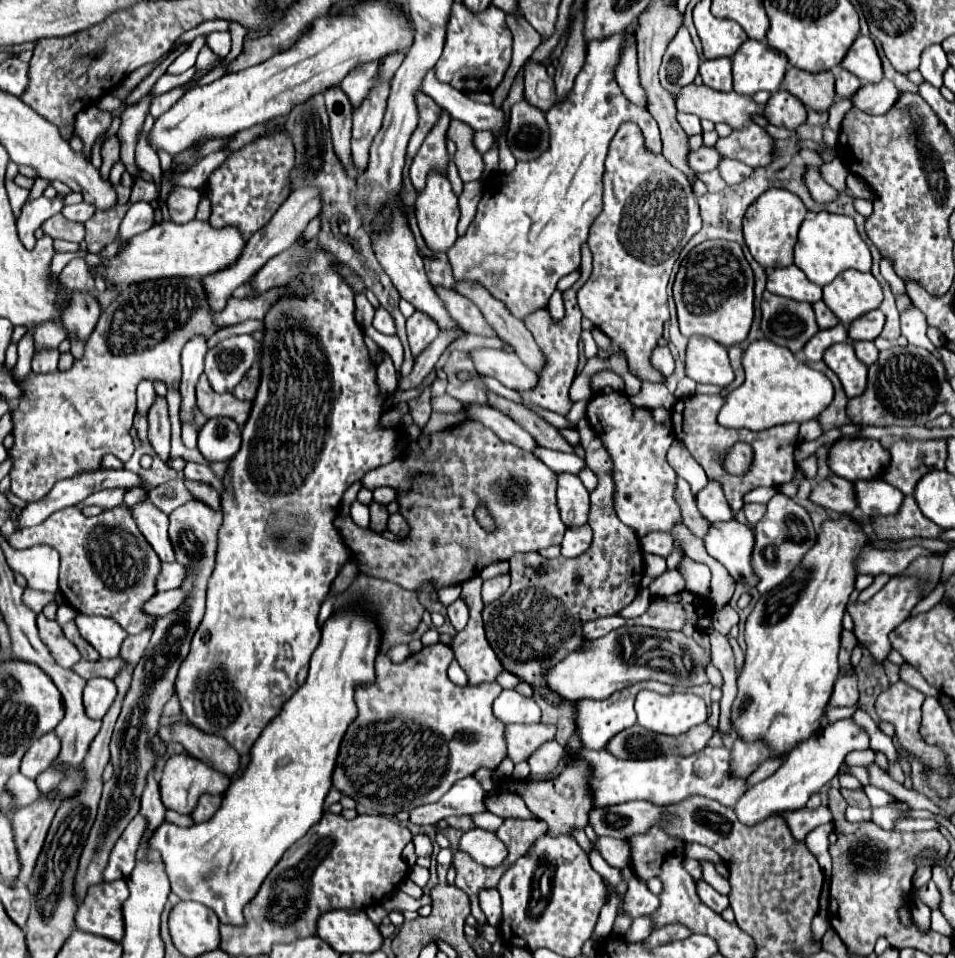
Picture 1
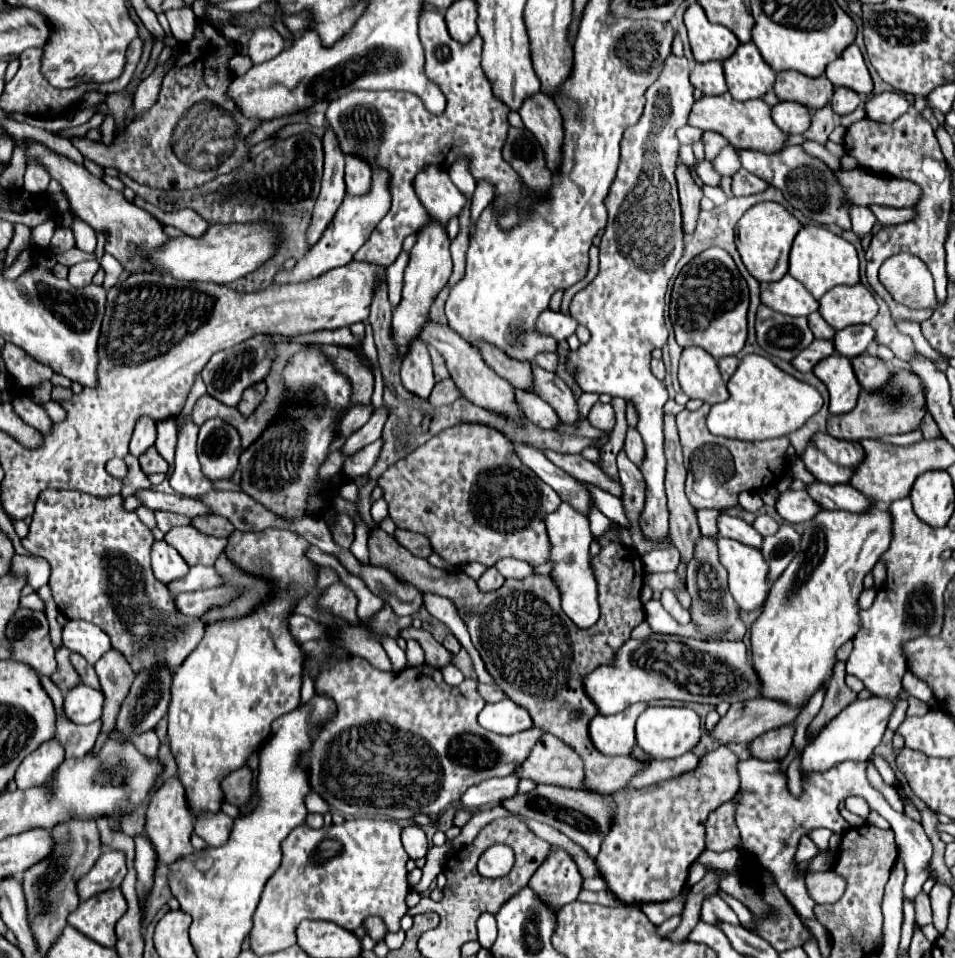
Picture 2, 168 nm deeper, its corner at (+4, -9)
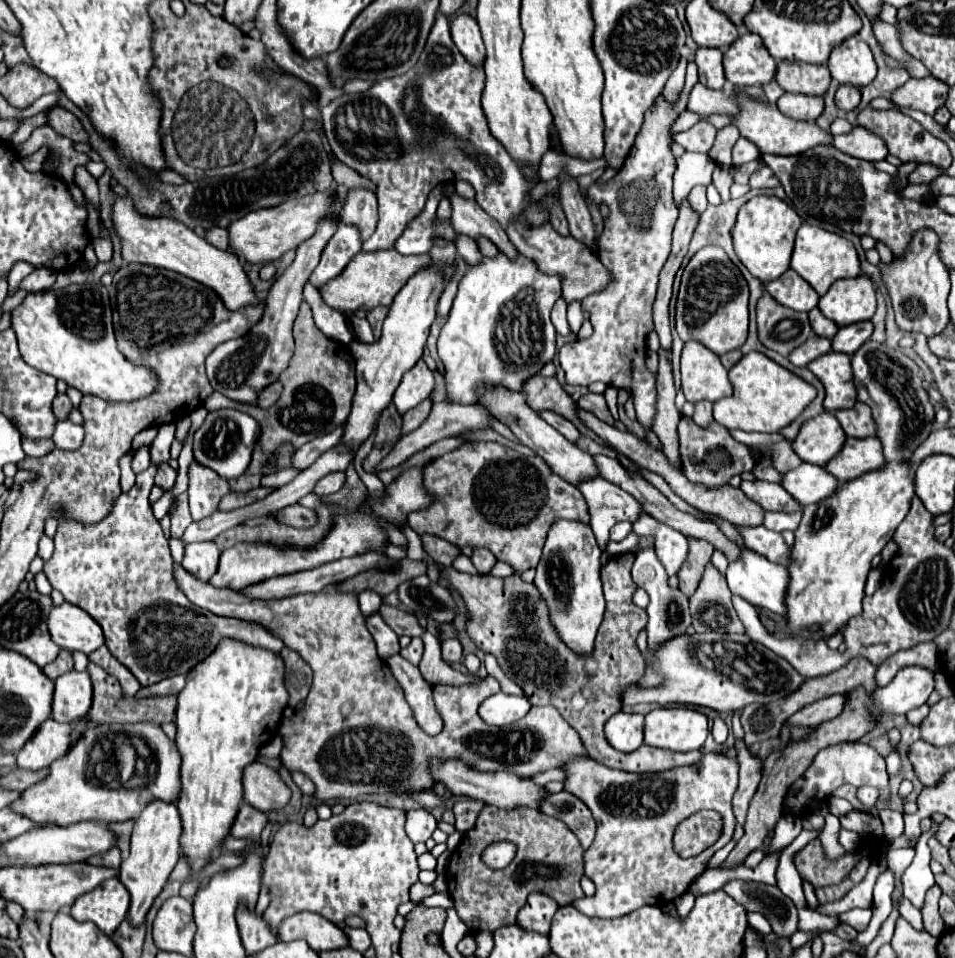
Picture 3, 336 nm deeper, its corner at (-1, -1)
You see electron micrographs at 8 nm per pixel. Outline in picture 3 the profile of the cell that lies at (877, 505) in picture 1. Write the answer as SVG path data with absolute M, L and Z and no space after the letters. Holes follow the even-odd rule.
M801 463L797 469L783 475L783 487L801 505L809 505L809 503L817 503L817 501L833 495L841 487L841 481L837 481L837 477L829 475L829 471L825 471L823 467L813 467L811 463Z

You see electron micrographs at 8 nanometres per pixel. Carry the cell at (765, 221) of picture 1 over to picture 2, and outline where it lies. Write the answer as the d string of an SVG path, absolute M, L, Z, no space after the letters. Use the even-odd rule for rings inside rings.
M758 203L742 215L736 225L736 249L748 273L756 281L778 281L788 273L788 253L800 227L802 225L798 223L798 219L778 203Z

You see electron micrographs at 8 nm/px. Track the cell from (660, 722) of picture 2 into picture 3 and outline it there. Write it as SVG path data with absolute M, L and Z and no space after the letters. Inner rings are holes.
M657 707L645 715L645 743L669 751L701 749L709 733L707 715L689 707Z

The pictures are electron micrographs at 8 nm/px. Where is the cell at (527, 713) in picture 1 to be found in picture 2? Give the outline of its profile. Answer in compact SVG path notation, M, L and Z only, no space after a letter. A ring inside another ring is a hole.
M512 699L488 703L480 711L478 723L484 729L488 729L492 733L500 733L500 735L512 735L512 733L532 727L532 719L530 719L528 711L522 709L520 705L516 705Z

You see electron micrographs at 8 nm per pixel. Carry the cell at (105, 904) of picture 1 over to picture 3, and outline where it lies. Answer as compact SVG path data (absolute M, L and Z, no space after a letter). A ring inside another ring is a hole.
M113 877L87 895L81 895L73 903L71 915L77 921L93 921L105 935L113 935L113 931L125 919L129 905L129 891L117 877Z

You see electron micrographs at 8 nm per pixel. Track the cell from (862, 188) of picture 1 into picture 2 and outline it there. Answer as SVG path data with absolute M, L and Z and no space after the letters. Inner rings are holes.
M872 205L870 209L876 215L878 223L882 225L900 225L916 217L916 209L890 209L890 207L880 207L880 205Z

